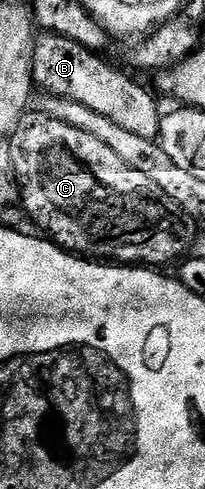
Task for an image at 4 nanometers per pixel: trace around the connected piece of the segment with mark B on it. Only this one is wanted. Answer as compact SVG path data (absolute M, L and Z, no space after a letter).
M53 33L40 36L32 44L32 81L41 92L78 101L78 105L86 105L86 109L94 109L94 113L110 117L110 121L126 129L126 133L138 133L138 137L149 141L159 136L162 111L156 108L151 90L148 92L139 87L122 72L99 59L102 58L99 54L66 36Z

